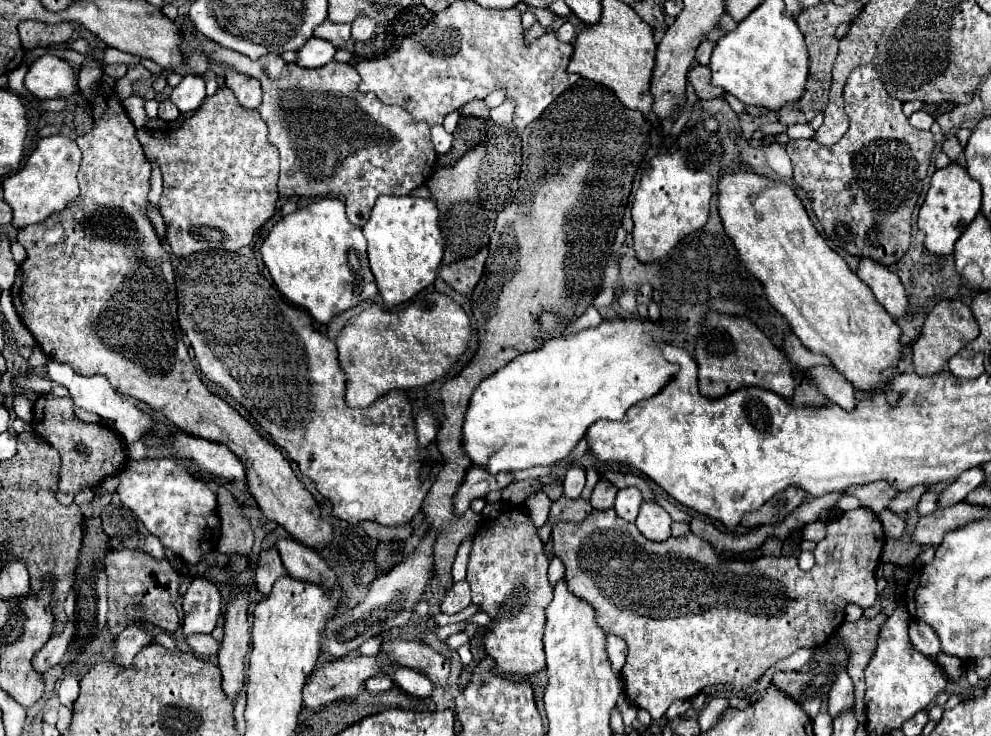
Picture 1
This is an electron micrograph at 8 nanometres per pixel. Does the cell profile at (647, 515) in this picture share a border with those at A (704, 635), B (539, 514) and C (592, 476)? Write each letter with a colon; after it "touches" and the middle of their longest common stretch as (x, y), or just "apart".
A: touches (646, 537)
B: apart
C: apart

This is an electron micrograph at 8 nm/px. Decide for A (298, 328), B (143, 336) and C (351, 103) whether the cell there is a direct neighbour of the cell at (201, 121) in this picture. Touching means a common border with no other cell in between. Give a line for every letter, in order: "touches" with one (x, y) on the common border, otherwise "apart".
A: touches (210, 249)
B: touches (139, 143)
C: touches (276, 149)

